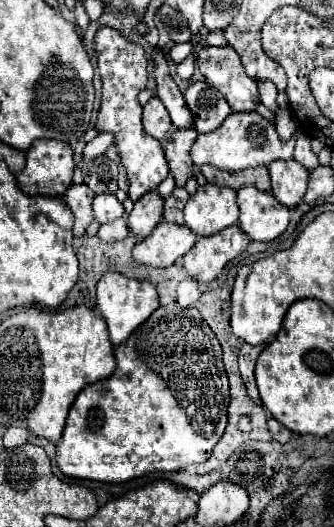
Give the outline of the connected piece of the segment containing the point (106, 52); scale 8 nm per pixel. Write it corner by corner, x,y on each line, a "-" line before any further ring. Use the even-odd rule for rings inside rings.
104,27
96,33
96,57
104,85
96,129
116,135
116,147
128,177
128,199
138,201
144,193
156,189
168,175
168,161
162,155
160,141
146,135
142,129
142,105
138,103
138,93
146,87
148,57
140,45
128,43
110,27

